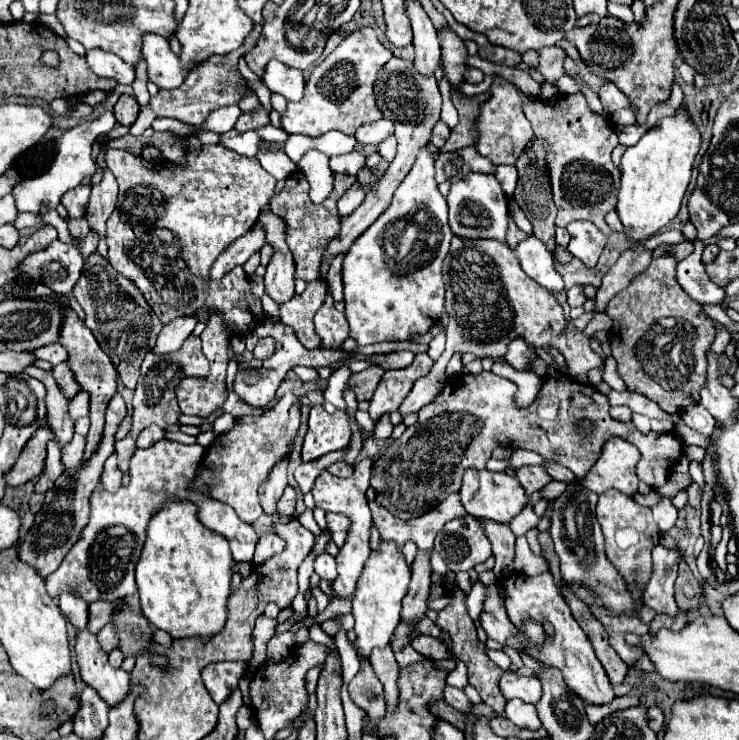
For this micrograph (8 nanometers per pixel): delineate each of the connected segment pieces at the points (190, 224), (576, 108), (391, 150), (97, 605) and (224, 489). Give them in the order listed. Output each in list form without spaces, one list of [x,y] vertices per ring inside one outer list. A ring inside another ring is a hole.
[[[207,144],[203,146],[201,154],[187,154],[189,164],[183,168],[171,162],[153,164],[143,160],[141,156],[133,156],[125,150],[113,150],[113,148],[107,150],[105,158],[109,170],[115,174],[119,182],[119,202],[115,212],[107,220],[107,236],[105,236],[105,242],[109,246],[111,266],[119,274],[135,282],[135,286],[141,290],[143,298],[155,310],[155,314],[163,324],[175,320],[175,316],[185,316],[199,310],[205,310],[209,314],[213,314],[215,310],[223,312],[223,316],[219,314],[211,316],[205,332],[201,334],[203,354],[209,358],[213,374],[209,374],[209,378],[187,378],[175,388],[179,408],[183,414],[207,418],[215,408],[223,406],[227,398],[225,374],[227,374],[229,342],[225,328],[229,328],[231,334],[247,334],[251,326],[257,326],[265,318],[261,302],[251,296],[249,280],[241,266],[233,268],[221,280],[209,280],[209,268],[233,240],[237,240],[239,236],[243,236],[247,230],[255,226],[261,208],[267,206],[271,202],[271,196],[275,194],[277,180],[261,166],[257,158],[241,156],[233,150],[227,150],[221,144]]]
[[[521,94],[523,112],[533,126],[533,140],[525,150],[541,142],[547,152],[547,172],[557,206],[559,228],[565,228],[573,220],[593,222],[605,236],[611,236],[611,228],[605,224],[605,214],[615,208],[615,196],[619,192],[621,172],[611,162],[611,152],[619,144],[617,128],[611,120],[593,112],[583,94],[561,96],[555,104],[545,104],[539,98],[527,98]]]
[[[391,134],[391,136],[387,136],[381,144],[377,144],[377,152],[379,152],[387,162],[391,162],[391,158],[395,156],[395,146],[397,146],[397,140],[395,140],[395,136]]]
[[[91,602],[89,604],[89,622],[87,622],[87,630],[91,634],[97,634],[111,618],[111,608],[115,608],[115,604],[119,602]]]
[[[287,392],[273,408],[265,410],[261,416],[239,416],[229,432],[215,436],[215,440],[207,446],[197,474],[189,484],[189,490],[229,504],[241,520],[249,524],[255,522],[263,514],[257,498],[259,484],[267,478],[271,464],[283,456],[283,448],[287,448],[287,444],[295,438],[299,430],[299,416],[297,398],[291,392]]]

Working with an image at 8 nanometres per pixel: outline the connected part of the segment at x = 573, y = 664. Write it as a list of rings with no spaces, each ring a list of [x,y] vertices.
[[[549,572],[539,576],[525,576],[525,574],[513,574],[507,580],[503,580],[505,588],[505,608],[509,614],[509,620],[515,624],[515,620],[549,620],[555,626],[555,636],[545,638],[543,648],[529,648],[529,654],[537,660],[545,662],[547,666],[555,666],[563,672],[565,684],[587,704],[609,704],[615,698],[613,686],[607,680],[607,674],[603,672],[603,666],[599,660],[595,660],[595,652],[591,648],[591,642],[587,640],[587,634],[575,624],[575,618],[571,616],[569,606],[561,598],[561,594],[555,588],[553,576]]]

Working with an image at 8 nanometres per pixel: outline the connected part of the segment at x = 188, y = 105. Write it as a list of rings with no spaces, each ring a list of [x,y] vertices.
[[[253,26],[251,34],[247,36],[247,40],[241,44],[241,48],[237,48],[235,52],[229,52],[227,56],[213,56],[211,60],[207,60],[207,64],[201,64],[199,68],[191,70],[187,74],[187,78],[183,80],[183,84],[179,88],[173,90],[159,90],[157,96],[149,98],[149,104],[141,106],[139,116],[135,120],[135,124],[131,124],[129,134],[133,136],[141,136],[143,134],[143,122],[149,124],[153,122],[157,116],[169,116],[187,124],[201,124],[203,116],[207,116],[211,110],[221,108],[221,106],[231,106],[231,104],[239,104],[239,100],[251,92],[251,88],[247,86],[247,80],[239,74],[239,58],[243,58],[259,40],[261,36],[261,26]]]

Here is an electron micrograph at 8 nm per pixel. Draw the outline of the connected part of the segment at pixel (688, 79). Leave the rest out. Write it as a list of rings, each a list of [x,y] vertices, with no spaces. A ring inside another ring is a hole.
[[[681,62],[679,64],[679,68],[677,68],[677,78],[683,82],[683,84],[689,84],[689,86],[693,86],[693,74],[695,74],[695,70],[689,66],[689,64],[685,64],[685,62]]]

